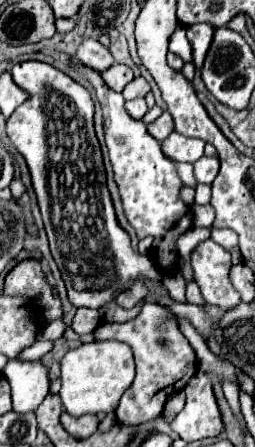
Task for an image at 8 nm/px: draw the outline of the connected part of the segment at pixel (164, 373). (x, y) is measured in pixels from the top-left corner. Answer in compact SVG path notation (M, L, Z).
M146 303L142 307L142 313L136 319L126 321L122 325L100 323L94 335L96 339L124 341L126 345L132 347L136 357L136 379L128 387L128 391L122 395L120 405L116 409L116 417L120 423L140 425L160 417L168 395L172 391L184 389L188 379L196 373L196 353L192 345L180 333L176 321L172 319L172 313L158 303Z

